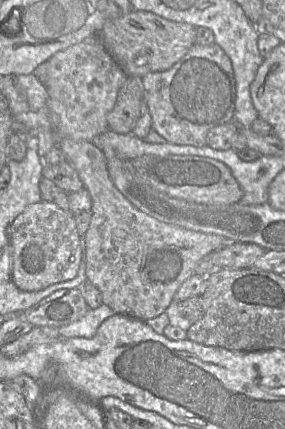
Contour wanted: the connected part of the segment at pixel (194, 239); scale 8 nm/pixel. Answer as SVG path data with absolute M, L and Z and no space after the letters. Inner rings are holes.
M59 137L56 145L77 171L92 200L92 217L84 239L86 278L116 313L147 321L164 313L181 284L195 274L199 262L232 242L161 222L137 209L112 182L104 153L91 141Z

